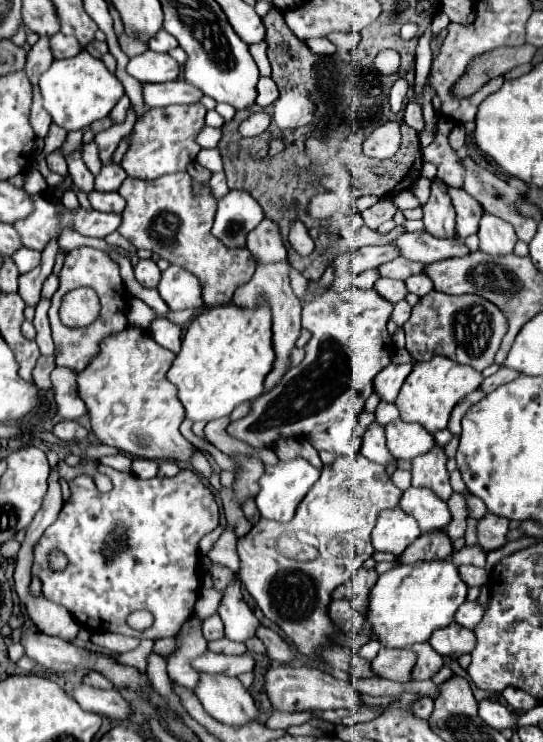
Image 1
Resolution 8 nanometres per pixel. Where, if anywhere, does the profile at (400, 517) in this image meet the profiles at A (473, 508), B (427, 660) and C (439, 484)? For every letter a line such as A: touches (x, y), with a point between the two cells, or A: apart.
A: apart
B: apart
C: apart

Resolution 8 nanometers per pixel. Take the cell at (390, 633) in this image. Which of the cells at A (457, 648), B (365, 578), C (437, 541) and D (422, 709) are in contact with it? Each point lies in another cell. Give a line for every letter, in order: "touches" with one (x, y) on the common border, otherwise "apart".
A: touches (439, 629)
B: touches (368, 595)
C: touches (422, 560)
D: apart

